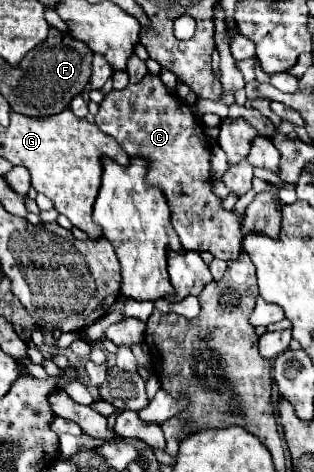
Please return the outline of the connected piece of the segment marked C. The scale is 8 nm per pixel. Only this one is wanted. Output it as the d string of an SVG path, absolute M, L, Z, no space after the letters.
M147 74L141 82L129 84L125 90L111 90L99 106L99 114L95 116L95 124L101 132L115 138L121 148L131 158L143 158L149 162L147 168L147 186L155 186L163 192L167 206L171 210L171 224L183 244L185 250L195 252L211 252L221 260L233 260L241 252L241 222L243 216L227 212L221 208L221 200L211 190L211 174L209 174L209 142L203 132L203 124L195 118L187 104L183 104L177 96L169 94L163 86L161 78Z

